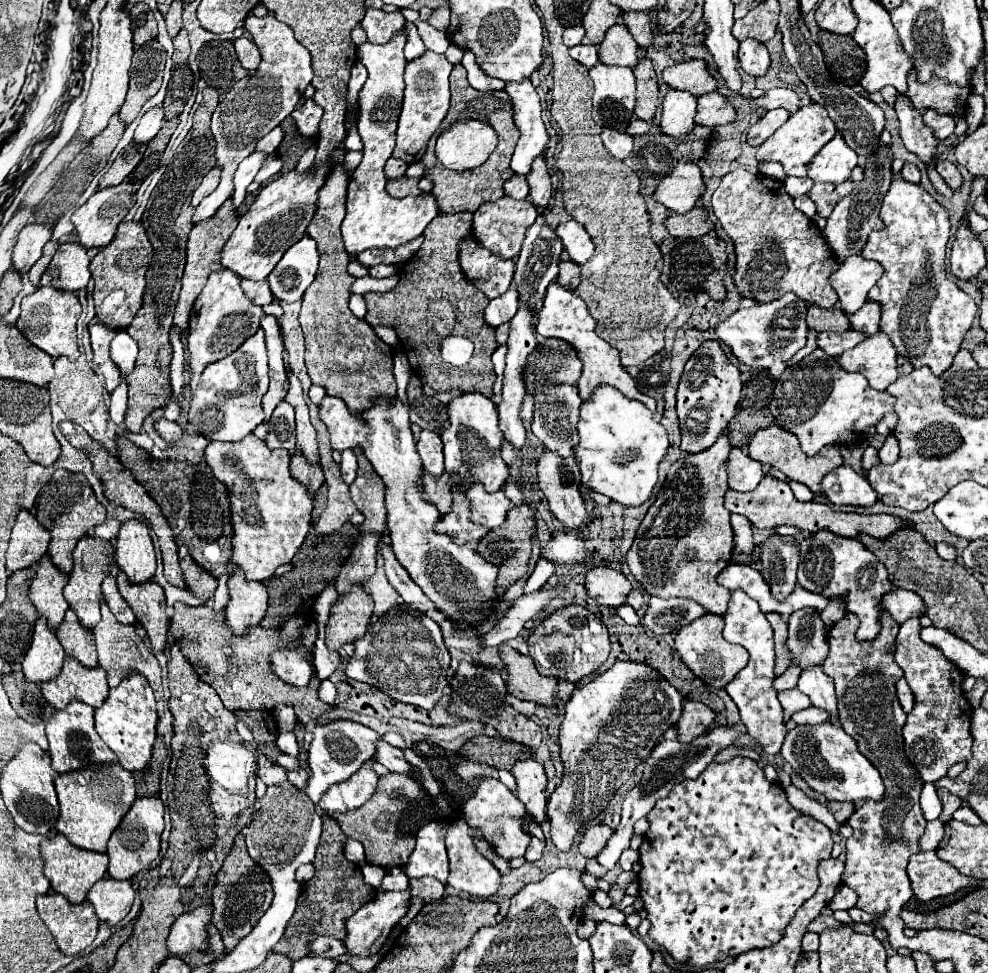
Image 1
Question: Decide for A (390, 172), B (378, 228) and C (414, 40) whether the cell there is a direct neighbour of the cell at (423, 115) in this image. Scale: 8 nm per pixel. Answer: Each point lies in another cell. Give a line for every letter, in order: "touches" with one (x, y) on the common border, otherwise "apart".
A: touches (401, 159)
B: touches (401, 107)
C: touches (417, 57)

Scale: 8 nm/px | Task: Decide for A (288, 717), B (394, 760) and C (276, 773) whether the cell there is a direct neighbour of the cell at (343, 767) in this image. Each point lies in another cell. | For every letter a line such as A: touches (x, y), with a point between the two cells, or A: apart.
A: apart
B: touches (376, 746)
C: apart

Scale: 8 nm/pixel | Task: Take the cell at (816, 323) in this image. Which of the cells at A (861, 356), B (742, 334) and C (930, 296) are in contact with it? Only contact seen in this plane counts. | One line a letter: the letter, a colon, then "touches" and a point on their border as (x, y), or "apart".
A: apart
B: touches (806, 317)
C: apart

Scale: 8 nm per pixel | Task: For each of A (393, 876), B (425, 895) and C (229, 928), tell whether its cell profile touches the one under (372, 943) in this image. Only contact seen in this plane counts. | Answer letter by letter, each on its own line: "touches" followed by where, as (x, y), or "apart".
A: touches (395, 890)
B: touches (407, 910)
C: apart

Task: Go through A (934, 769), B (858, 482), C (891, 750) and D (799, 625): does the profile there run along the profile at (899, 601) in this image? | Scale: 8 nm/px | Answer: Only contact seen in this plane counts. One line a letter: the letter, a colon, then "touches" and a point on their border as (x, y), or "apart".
A: touches (908, 619)
B: apart
C: touches (890, 613)
D: apart

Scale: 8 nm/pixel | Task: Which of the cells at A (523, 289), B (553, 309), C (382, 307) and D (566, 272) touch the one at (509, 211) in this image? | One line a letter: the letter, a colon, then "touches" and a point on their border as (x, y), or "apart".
A: touches (524, 238)
B: apart
C: touches (471, 223)
D: apart

